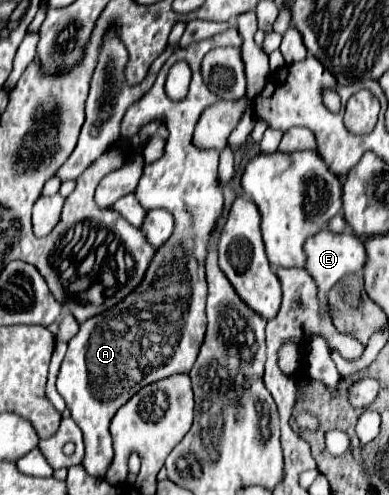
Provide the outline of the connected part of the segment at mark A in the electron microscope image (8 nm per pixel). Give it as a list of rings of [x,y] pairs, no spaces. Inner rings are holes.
[[[233,26],[225,34],[217,34],[177,50],[161,68],[153,88],[141,100],[131,104],[123,118],[123,130],[131,130],[131,126],[139,130],[153,118],[163,120],[169,128],[165,154],[157,162],[145,166],[135,196],[145,206],[159,206],[171,212],[175,218],[175,234],[169,238],[169,242],[157,248],[143,282],[137,290],[133,290],[133,294],[111,310],[81,324],[77,336],[69,340],[69,350],[57,376],[57,390],[67,402],[67,408],[71,410],[71,416],[85,438],[83,466],[91,476],[97,478],[105,476],[113,460],[109,422],[115,412],[143,386],[171,374],[189,372],[203,344],[207,328],[205,246],[207,234],[213,230],[223,212],[223,194],[217,182],[219,154],[195,148],[191,136],[203,110],[217,102],[217,96],[211,94],[203,84],[199,70],[203,56],[215,46],[239,48],[241,36],[237,28]],[[179,60],[185,60],[191,66],[193,80],[189,94],[175,102],[165,94],[165,78],[167,70]]]

